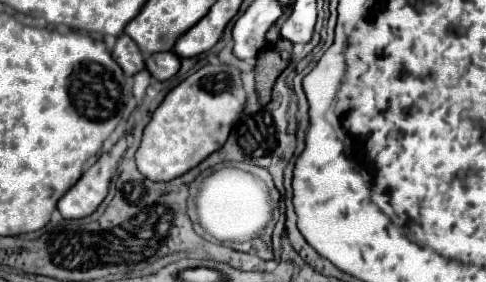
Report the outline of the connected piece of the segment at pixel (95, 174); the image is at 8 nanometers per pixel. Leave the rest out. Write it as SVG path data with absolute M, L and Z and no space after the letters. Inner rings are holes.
M117 140L117 144L105 154L101 154L99 160L87 172L83 172L77 184L61 196L57 208L63 218L89 216L101 204L101 200L107 196L107 186L111 178L109 168L123 156L125 148L125 140Z

